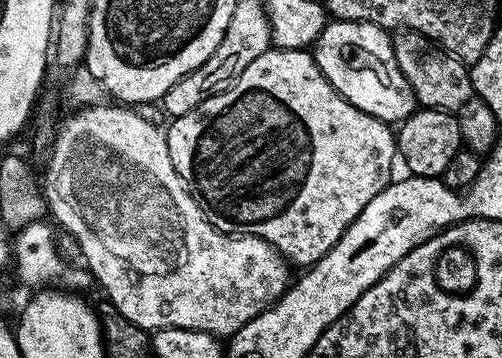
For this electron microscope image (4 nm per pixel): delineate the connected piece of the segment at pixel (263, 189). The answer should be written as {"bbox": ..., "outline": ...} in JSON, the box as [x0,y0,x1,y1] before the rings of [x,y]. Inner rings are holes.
{"bbox":[165,47,396,266],"outline":[[[271,47],[269,52],[260,54],[260,58],[256,58],[256,62],[252,62],[252,66],[248,66],[248,70],[244,70],[244,74],[240,74],[240,78],[235,84],[228,86],[228,90],[200,102],[200,106],[196,106],[188,114],[173,117],[169,123],[170,128],[167,127],[165,133],[168,154],[172,154],[172,166],[176,166],[176,174],[180,174],[208,222],[212,222],[212,226],[230,236],[255,236],[263,239],[294,266],[309,266],[324,258],[324,254],[328,254],[328,250],[336,246],[344,230],[348,230],[348,226],[357,218],[360,210],[364,210],[364,206],[368,206],[368,202],[376,198],[380,189],[391,183],[390,171],[394,168],[394,160],[396,164],[396,136],[391,125],[352,106],[352,102],[345,100],[331,86],[328,78],[324,78],[313,55],[301,48]]]}

